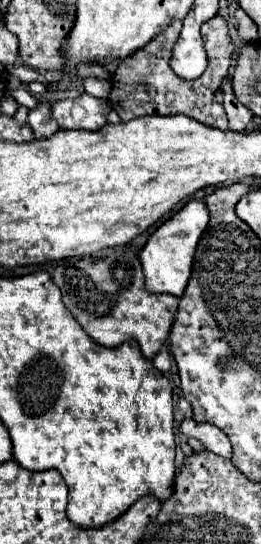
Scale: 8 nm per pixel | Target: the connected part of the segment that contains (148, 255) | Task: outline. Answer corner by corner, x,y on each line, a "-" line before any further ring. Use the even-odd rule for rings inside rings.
192,199
188,201
178,213
174,213
164,225
160,225
144,245
140,253
140,263
146,279
146,289
150,293
170,293
180,297
184,293
184,287
190,277
194,249
198,245
198,239
202,231
208,225
208,209
202,201

